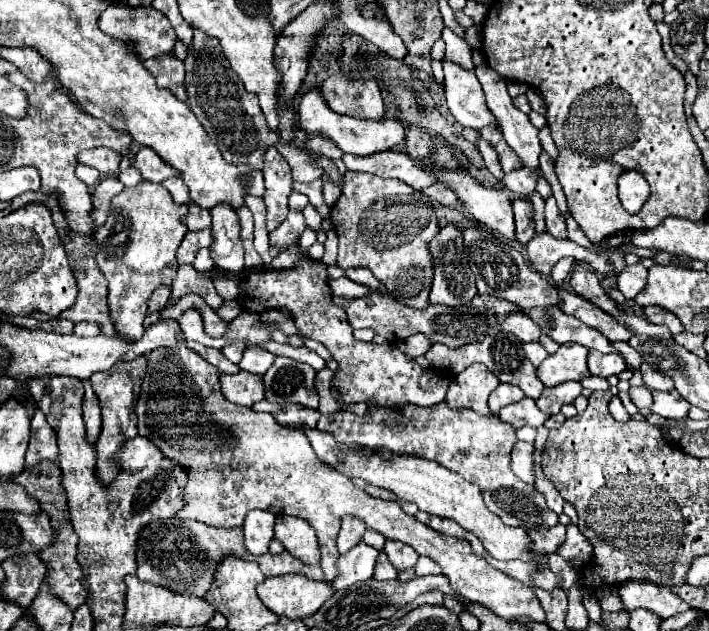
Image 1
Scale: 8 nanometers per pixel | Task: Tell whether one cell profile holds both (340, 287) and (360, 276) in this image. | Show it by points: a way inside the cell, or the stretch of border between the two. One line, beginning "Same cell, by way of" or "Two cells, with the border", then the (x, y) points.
Two cells, with the border (346, 276), (346, 278), (349, 278), (350, 280), (352, 280), (352, 282), (356, 282), (357, 285), (367, 286), (369, 289), (377, 290), (377, 293)

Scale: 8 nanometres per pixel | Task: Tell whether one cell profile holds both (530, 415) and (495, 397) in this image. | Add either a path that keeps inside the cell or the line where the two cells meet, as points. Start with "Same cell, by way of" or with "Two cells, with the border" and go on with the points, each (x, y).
Two cells, with the border (497, 415), (497, 413), (500, 411), (500, 408), (503, 408), (508, 404), (513, 404), (514, 402), (520, 401), (522, 398), (524, 398), (525, 395)

